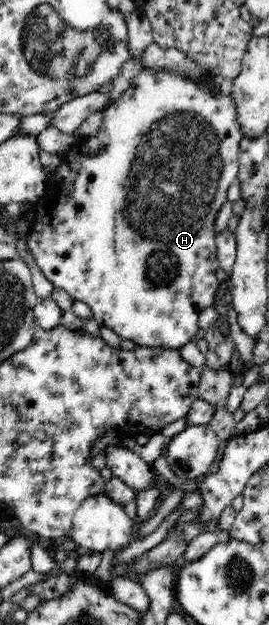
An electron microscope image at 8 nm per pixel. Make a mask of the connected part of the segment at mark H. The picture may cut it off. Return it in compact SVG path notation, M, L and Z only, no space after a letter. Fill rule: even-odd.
M154 68L141 71L131 79L130 86L123 94L103 111L101 128L95 133L102 145L98 147L78 145L78 149L74 149L74 157L72 157L72 149L60 156L60 164L54 171L56 179L47 177L46 195L35 202L33 207L32 221L27 233L27 248L46 279L52 282L54 287L66 291L73 301L85 303L93 319L100 325L112 329L121 339L128 339L138 346L182 349L186 343L192 342L198 333L200 329L198 317L201 311L215 305L216 290L221 282L216 278L219 263L214 225L218 211L227 201L226 192L237 179L239 145L244 132L237 121L237 106L228 88L228 80L221 80L216 76L214 78L216 82L223 82L226 86L220 90L210 80L203 82L190 80L184 72ZM82 149L96 157L78 157Z

